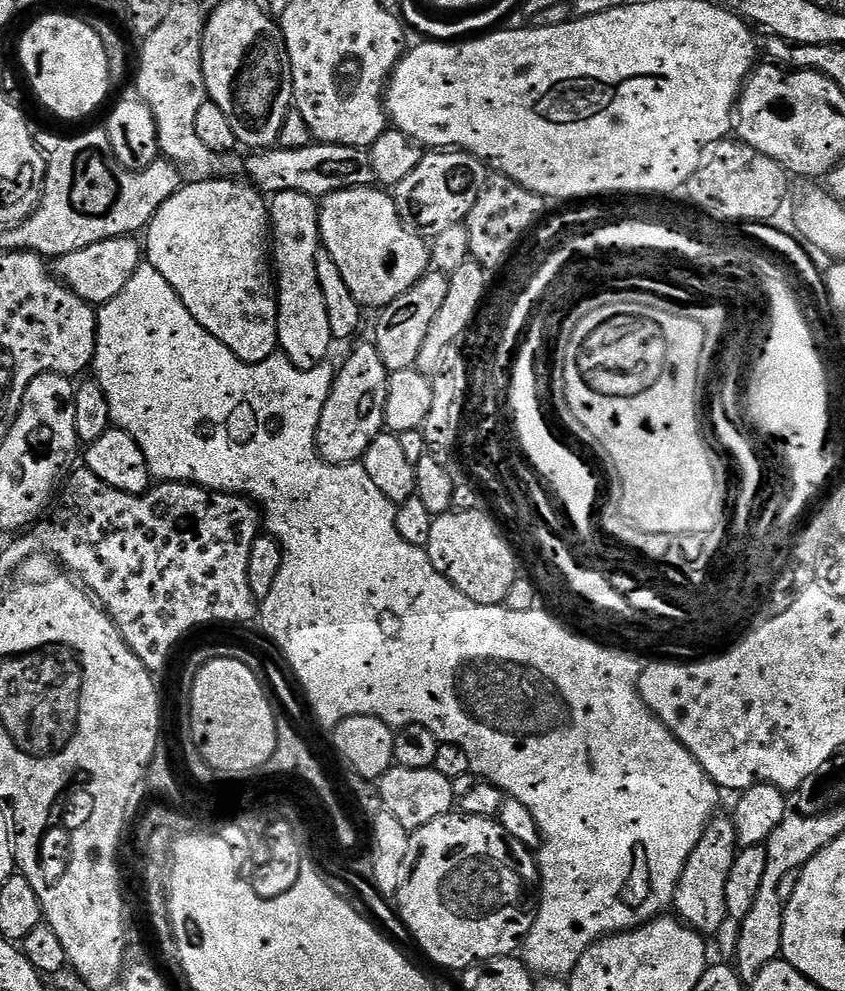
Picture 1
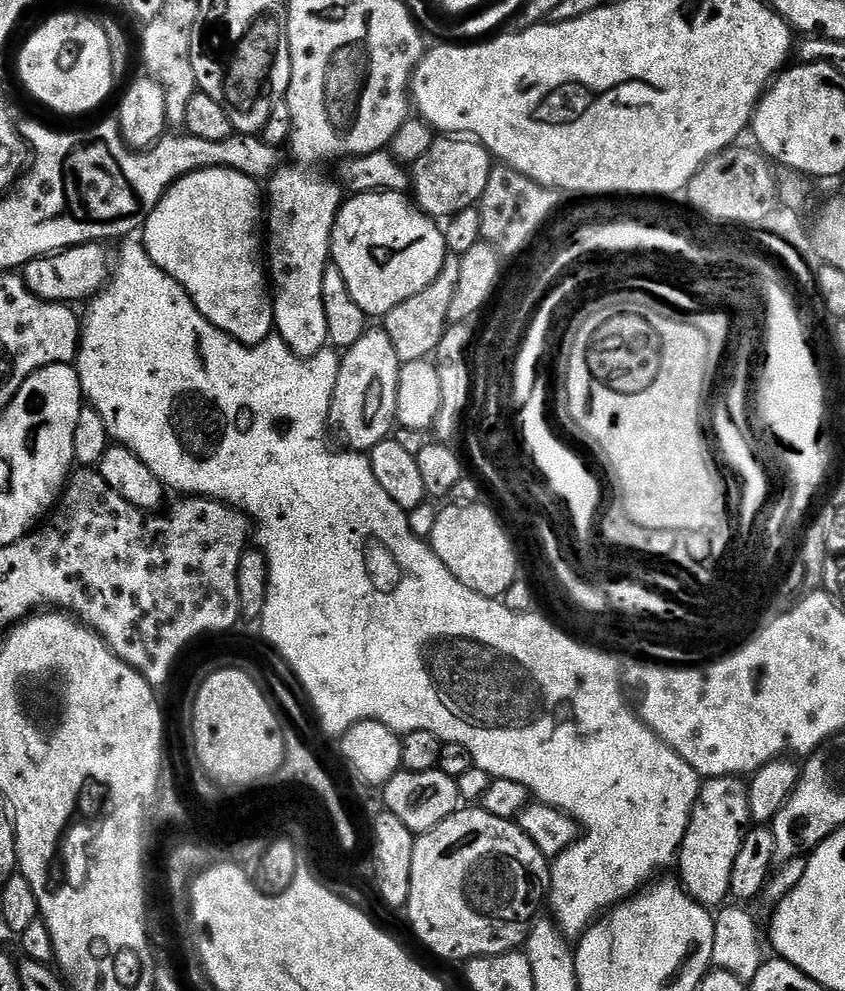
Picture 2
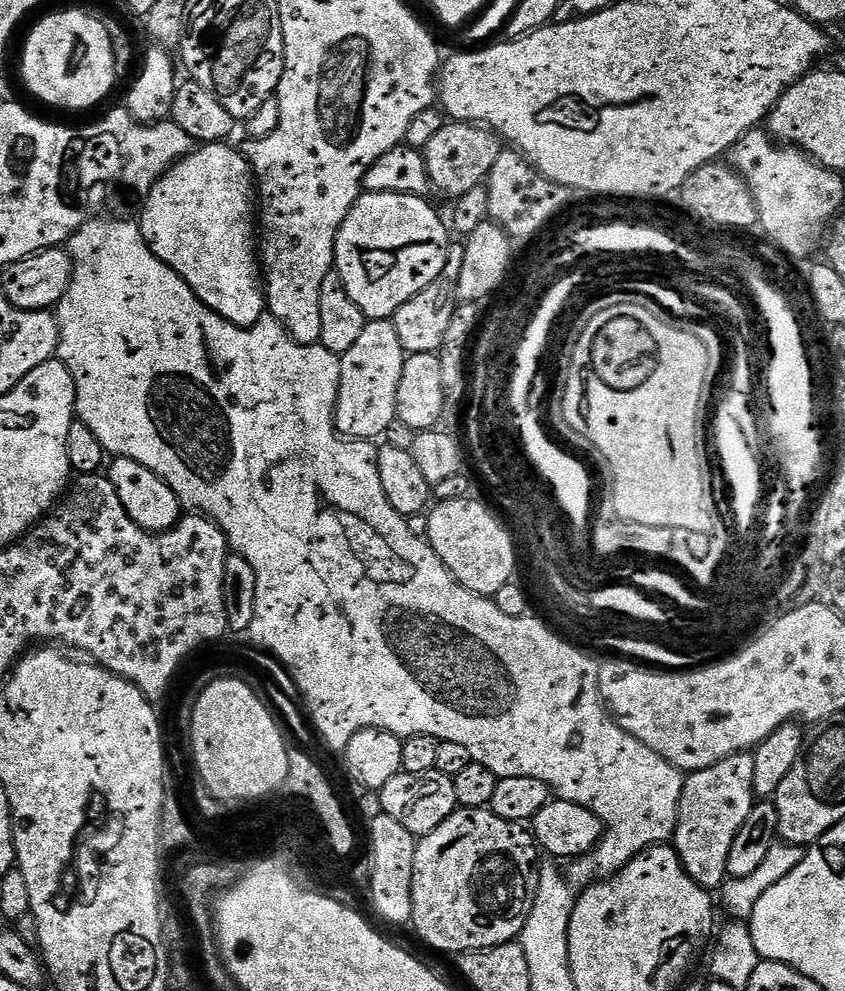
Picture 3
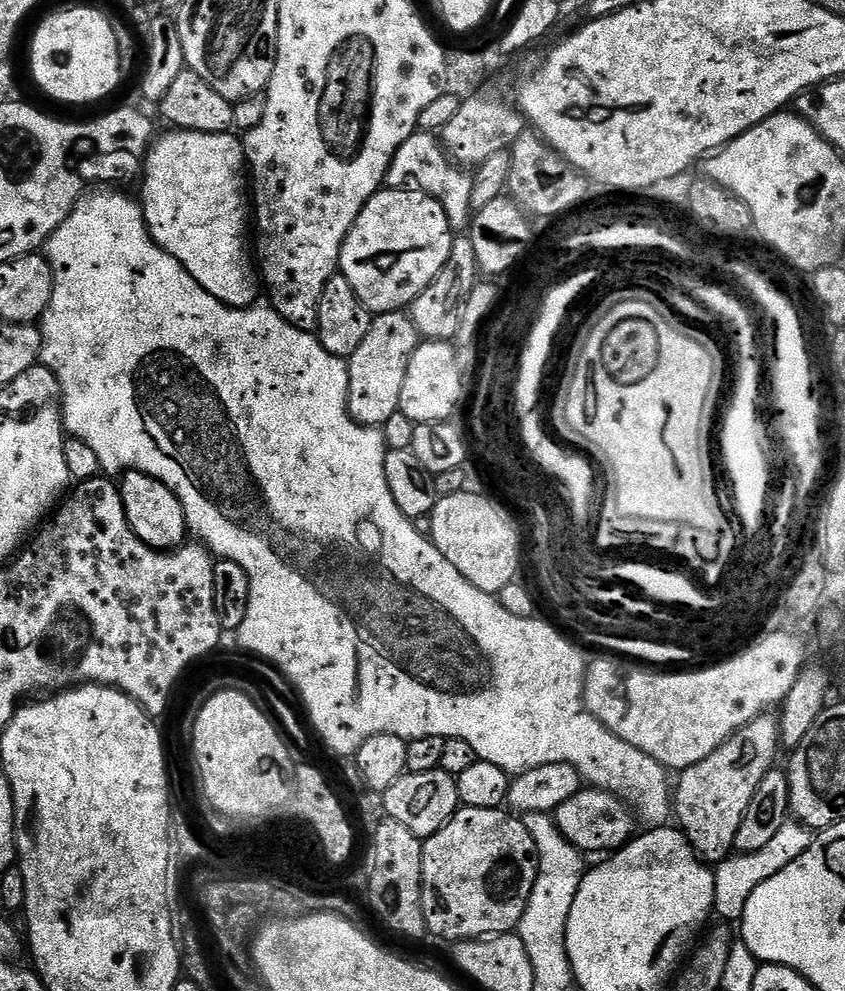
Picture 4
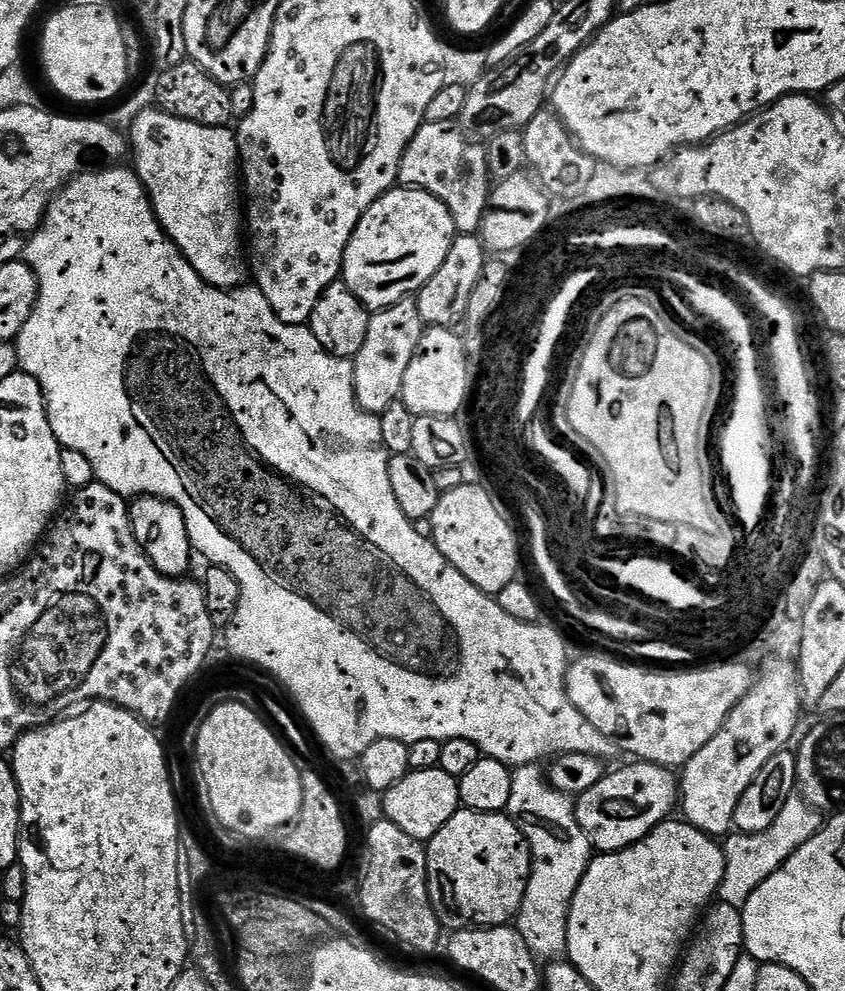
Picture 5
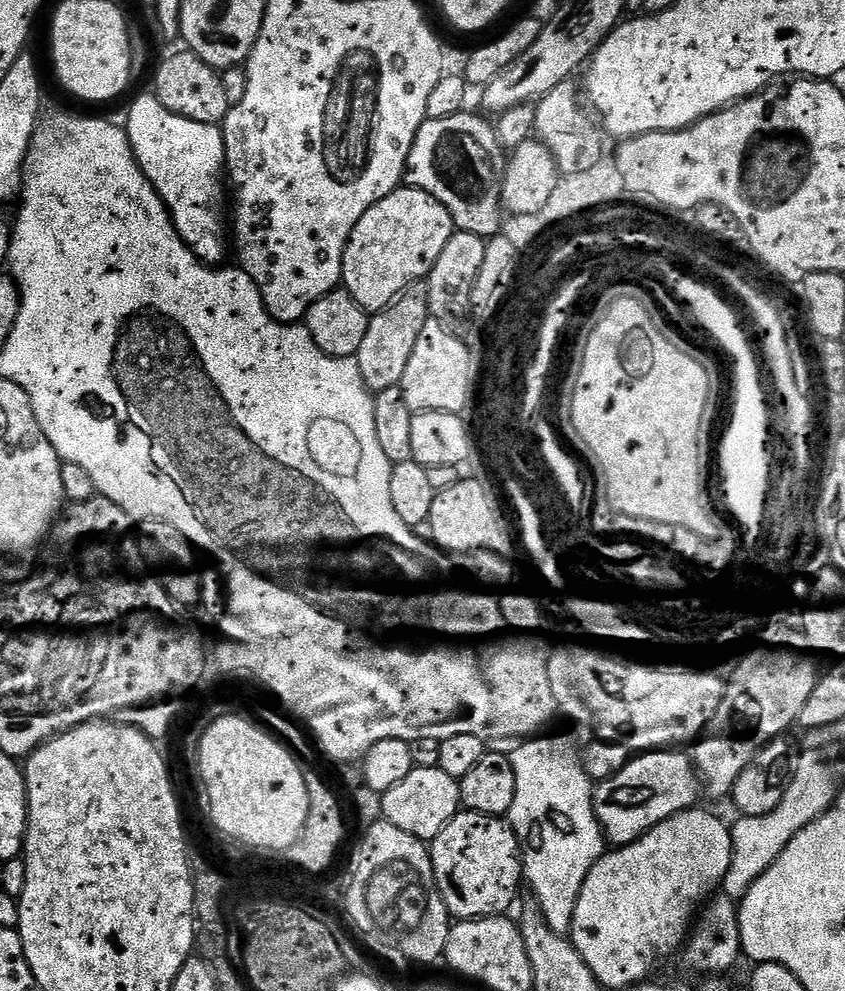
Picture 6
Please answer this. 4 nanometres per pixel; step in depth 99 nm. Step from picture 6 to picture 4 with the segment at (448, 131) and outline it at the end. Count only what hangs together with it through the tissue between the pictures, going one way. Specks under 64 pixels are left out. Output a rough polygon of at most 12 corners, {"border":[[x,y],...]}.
{"border":[[433,133],[394,154],[387,187],[434,198],[453,230],[469,227],[472,176]]}

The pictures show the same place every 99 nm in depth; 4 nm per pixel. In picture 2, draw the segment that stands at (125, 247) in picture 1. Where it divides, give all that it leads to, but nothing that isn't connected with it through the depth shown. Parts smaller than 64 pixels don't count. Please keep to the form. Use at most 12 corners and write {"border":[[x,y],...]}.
{"border":[[93,242],[34,258],[26,286],[55,304],[87,302],[113,257]]}

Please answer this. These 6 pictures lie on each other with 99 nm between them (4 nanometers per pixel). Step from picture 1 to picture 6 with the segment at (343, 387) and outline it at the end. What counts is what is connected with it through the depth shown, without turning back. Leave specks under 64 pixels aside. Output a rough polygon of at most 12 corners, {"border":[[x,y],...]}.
{"border":[[417,282],[369,319],[354,357],[369,392],[399,385],[429,318]]}

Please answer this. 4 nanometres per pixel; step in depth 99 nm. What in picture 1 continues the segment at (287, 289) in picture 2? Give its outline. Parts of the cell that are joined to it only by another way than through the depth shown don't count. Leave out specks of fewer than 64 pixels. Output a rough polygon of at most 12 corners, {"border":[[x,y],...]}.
{"border":[[270,200],[279,351],[302,370],[334,347],[318,286],[320,210]]}

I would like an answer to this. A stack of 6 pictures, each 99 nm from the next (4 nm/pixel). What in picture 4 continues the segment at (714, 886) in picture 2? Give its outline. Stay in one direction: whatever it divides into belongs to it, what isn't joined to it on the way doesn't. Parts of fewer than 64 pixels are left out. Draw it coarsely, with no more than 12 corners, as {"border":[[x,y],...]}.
{"border":[[765,714],[674,784],[674,820],[701,860],[733,855],[781,748]]}

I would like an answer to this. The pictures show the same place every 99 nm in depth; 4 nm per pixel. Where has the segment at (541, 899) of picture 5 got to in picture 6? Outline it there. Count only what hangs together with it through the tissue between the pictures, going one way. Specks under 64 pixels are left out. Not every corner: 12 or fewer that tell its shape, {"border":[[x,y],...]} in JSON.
{"border":[[540,734],[512,753],[524,880],[571,933],[606,851],[581,749]]}

